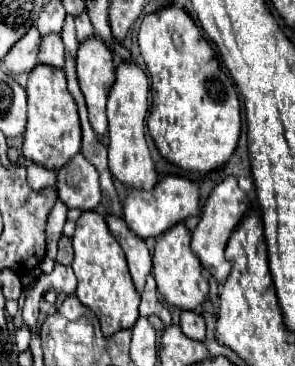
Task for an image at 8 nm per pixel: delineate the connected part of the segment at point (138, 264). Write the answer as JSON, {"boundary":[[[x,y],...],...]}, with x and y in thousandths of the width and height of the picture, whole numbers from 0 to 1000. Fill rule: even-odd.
{"boundary":[[[363,590],[363,612],[376,639],[397,650],[397,661],[410,667],[424,699],[431,699],[431,721],[437,721],[437,743],[451,760],[451,776],[464,787],[471,803],[485,803],[492,787],[492,765],[512,749],[512,694],[492,672],[492,656],[471,656],[471,645],[458,645],[417,596],[390,596],[390,590]]]}

